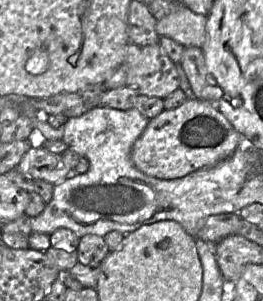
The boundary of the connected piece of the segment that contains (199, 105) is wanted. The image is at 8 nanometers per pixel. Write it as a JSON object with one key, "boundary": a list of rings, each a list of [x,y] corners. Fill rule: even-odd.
{"boundary":[[[192,97],[179,107],[164,109],[149,120],[131,149],[134,166],[142,173],[164,180],[182,178],[228,159],[245,143],[214,103]]]}

